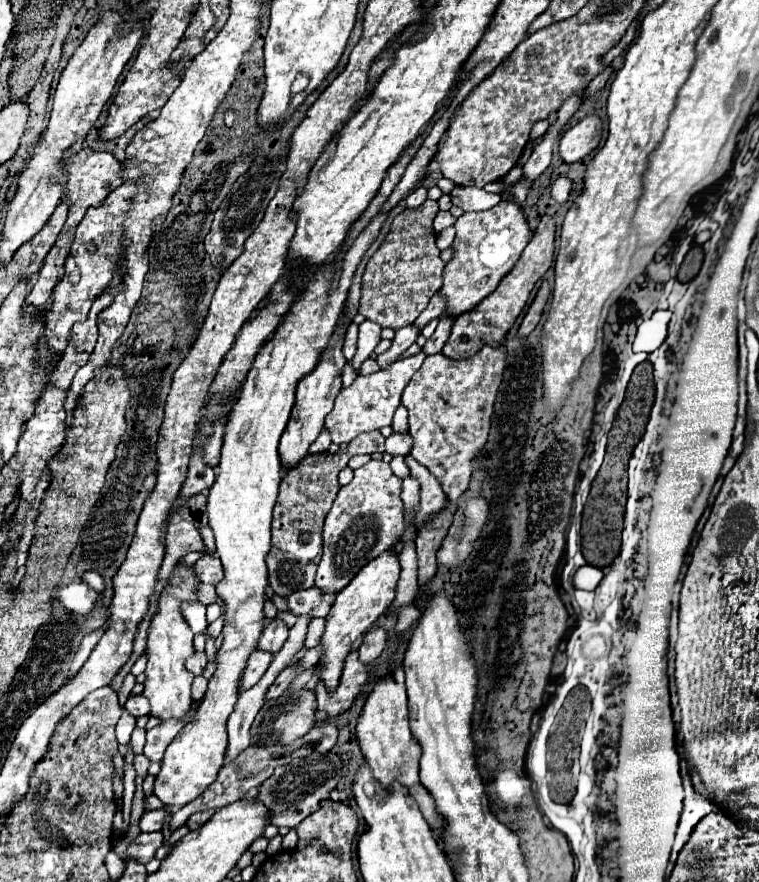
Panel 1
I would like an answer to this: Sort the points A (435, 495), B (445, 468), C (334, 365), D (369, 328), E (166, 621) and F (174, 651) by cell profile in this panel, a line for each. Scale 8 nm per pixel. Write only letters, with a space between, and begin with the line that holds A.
A
B
C
D
E F

